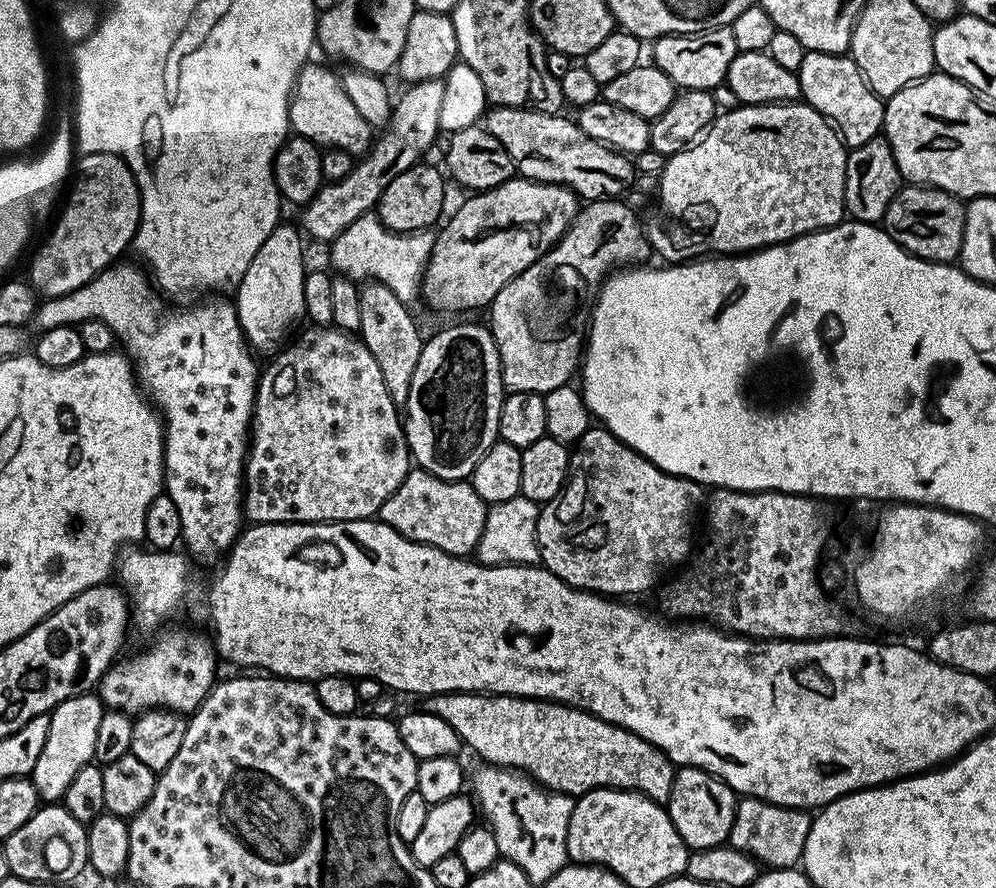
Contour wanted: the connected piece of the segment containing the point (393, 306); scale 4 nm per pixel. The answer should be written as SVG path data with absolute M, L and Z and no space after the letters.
M368 280L359 285L361 302L361 326L359 339L363 340L366 350L374 354L374 362L378 362L378 370L382 370L382 382L386 382L386 394L397 406L408 403L410 381L414 378L414 366L418 366L418 358L424 349L425 337L420 336L420 328L414 317L408 313L409 305L377 280Z

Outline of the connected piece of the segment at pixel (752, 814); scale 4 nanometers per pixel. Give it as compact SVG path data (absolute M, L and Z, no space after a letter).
M746 796L736 805L736 817L728 835L728 844L768 868L794 868L803 861L812 821L813 817L803 808L783 808L753 796Z

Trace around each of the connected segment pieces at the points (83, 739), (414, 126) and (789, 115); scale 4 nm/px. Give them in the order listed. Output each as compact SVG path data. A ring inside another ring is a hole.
M96 694L66 698L66 702L52 709L50 730L46 730L46 742L42 745L42 754L38 754L38 762L34 762L34 770L30 777L41 801L63 801L78 772L95 761L94 741L98 734L98 722L102 722L105 711L103 700Z
M443 77L426 79L409 85L406 92L395 101L387 127L379 133L373 147L355 161L346 178L325 183L319 194L309 204L303 205L303 231L316 240L331 242L362 214L373 211L379 205L382 194L398 174L410 170L421 163L422 158L432 148L436 136L441 135L442 97L445 94ZM381 135L381 136L380 136ZM308 232L309 234L308 234Z
M803 102L787 104L745 104L735 106L729 112L721 111L712 121L712 127L705 131L696 143L676 152L663 161L664 169L660 172L660 189L656 192L656 224L660 228L648 228L647 238L651 251L665 256L665 261L676 262L683 252L692 251L696 258L705 254L747 254L761 248L771 248L774 244L784 244L787 240L796 240L811 232L821 232L823 228L832 228L845 219L844 191L846 190L846 162L849 149L840 138L839 132L825 120L818 110Z

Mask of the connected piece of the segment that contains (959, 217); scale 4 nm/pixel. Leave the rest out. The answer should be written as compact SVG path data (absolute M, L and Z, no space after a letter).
M904 186L890 202L882 227L910 255L946 264L955 261L962 250L965 207L965 201L959 196L952 196L941 188Z

